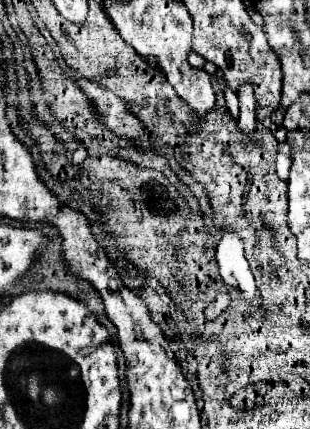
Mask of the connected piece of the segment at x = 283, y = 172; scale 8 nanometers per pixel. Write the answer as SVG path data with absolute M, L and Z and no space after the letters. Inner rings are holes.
M287 142L279 144L279 152L277 152L277 158L275 158L275 170L277 170L277 176L287 182L289 180L289 166L291 166L291 148Z

